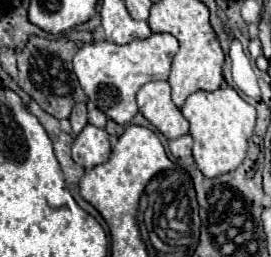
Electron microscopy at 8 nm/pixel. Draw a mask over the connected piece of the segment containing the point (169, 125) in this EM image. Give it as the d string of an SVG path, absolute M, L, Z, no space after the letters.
M167 81L145 83L137 93L139 113L167 139L177 139L189 133L189 123L171 101L171 87Z

